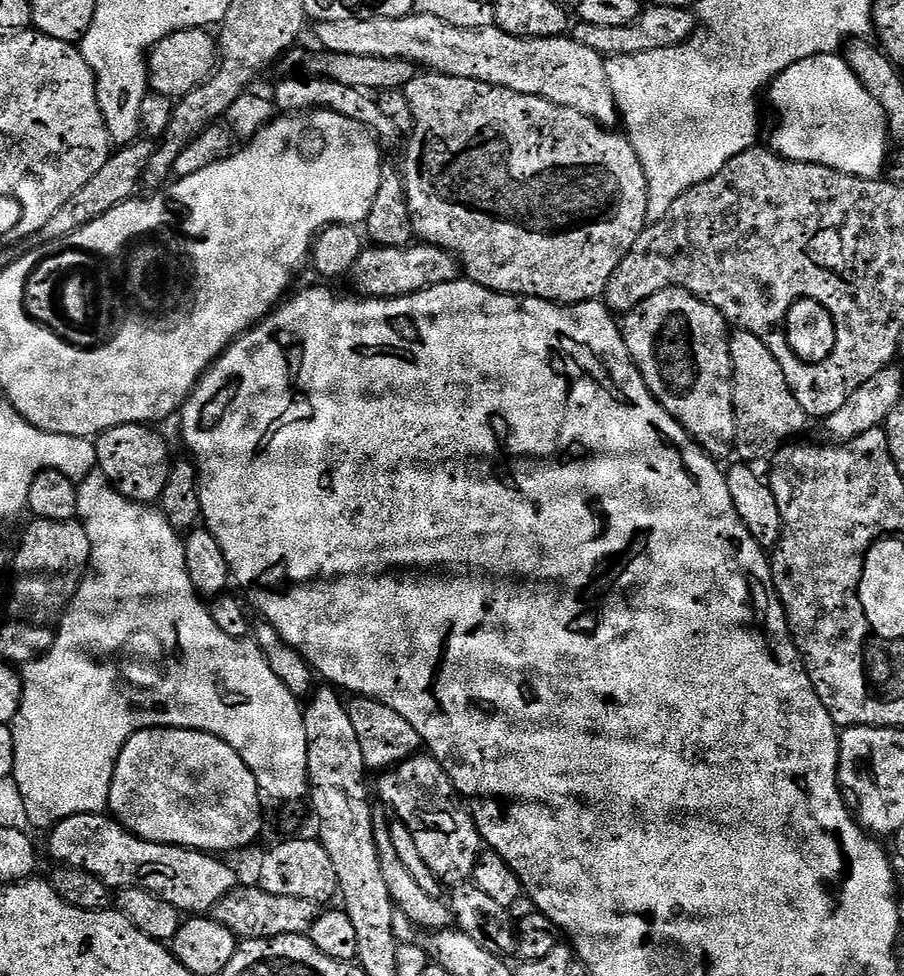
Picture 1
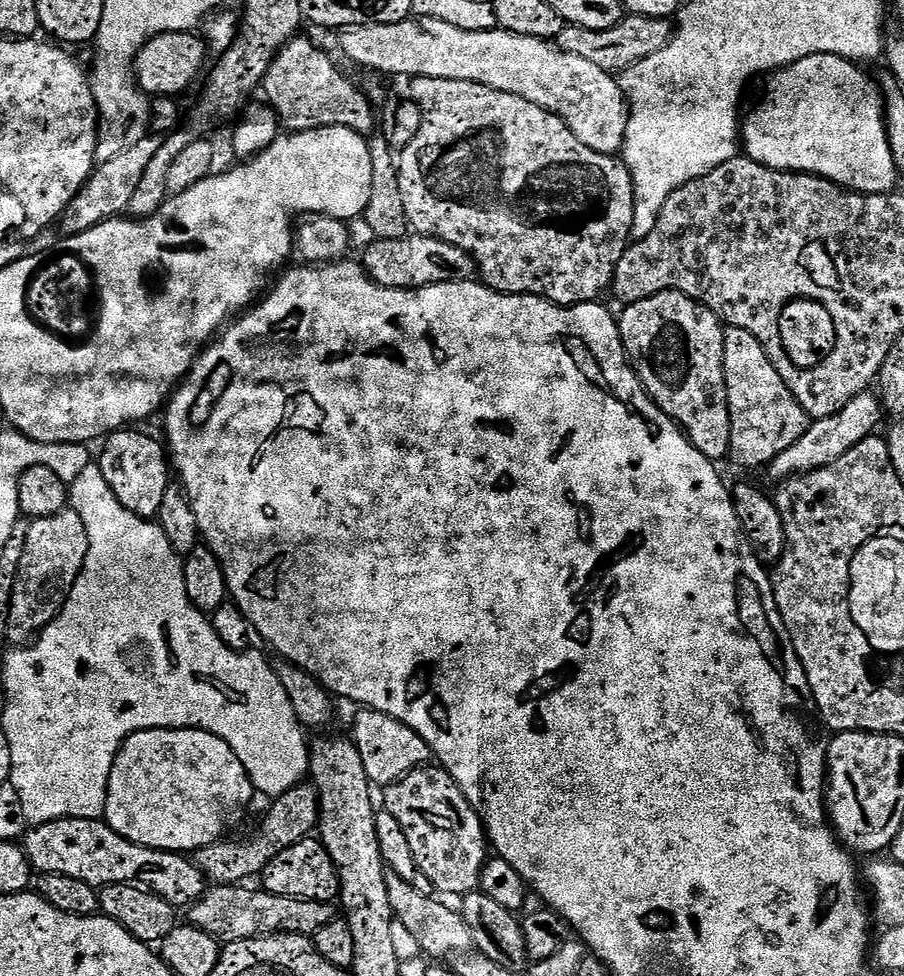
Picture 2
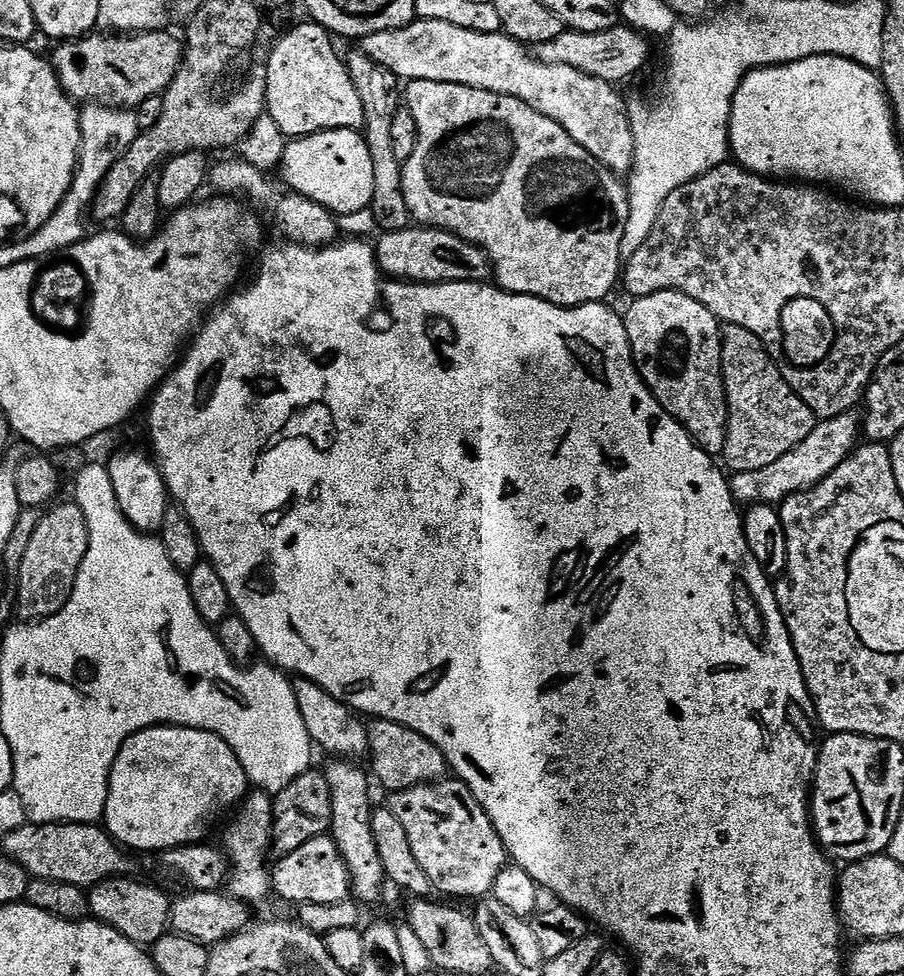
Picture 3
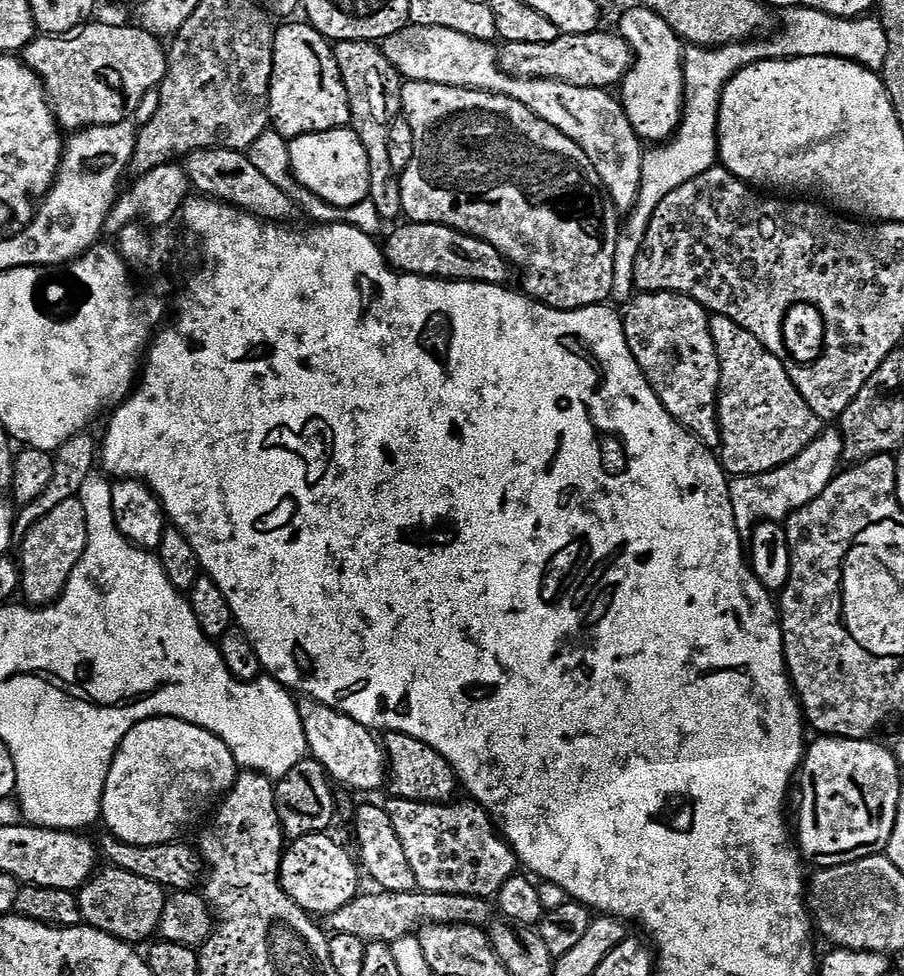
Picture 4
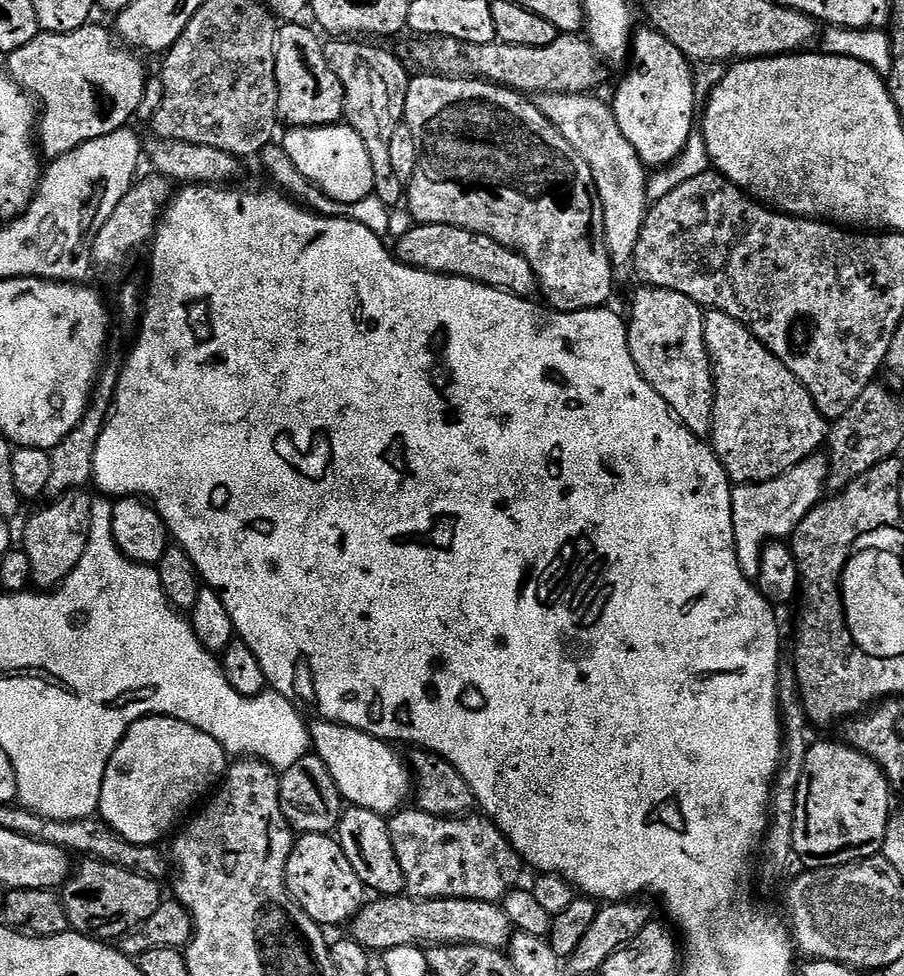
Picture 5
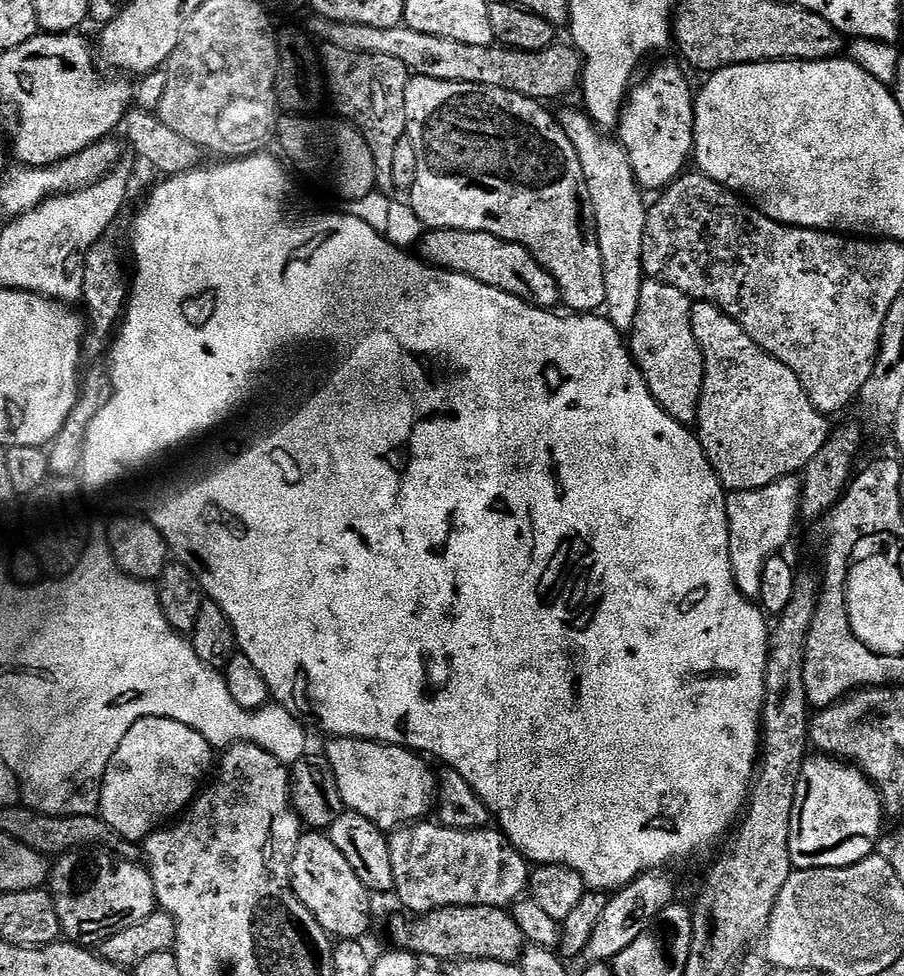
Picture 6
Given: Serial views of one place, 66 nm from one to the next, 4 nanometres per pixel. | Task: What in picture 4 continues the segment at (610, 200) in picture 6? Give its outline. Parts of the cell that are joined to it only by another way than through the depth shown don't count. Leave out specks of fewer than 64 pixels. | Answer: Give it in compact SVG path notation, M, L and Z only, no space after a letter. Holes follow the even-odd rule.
M409 23L408 27L398 30L398 34L390 34L383 40L382 51L390 66L394 66L405 81L417 80L438 86L497 92L514 98L514 102L522 102L522 106L538 114L542 122L550 122L554 130L562 130L566 138L582 146L582 154L586 154L594 170L598 170L598 178L617 213L631 212L638 202L645 149L627 120L620 100L611 91L570 86L557 80L511 76L500 68L500 54L495 43L466 38L466 34L458 34L458 30L445 30L442 26Z

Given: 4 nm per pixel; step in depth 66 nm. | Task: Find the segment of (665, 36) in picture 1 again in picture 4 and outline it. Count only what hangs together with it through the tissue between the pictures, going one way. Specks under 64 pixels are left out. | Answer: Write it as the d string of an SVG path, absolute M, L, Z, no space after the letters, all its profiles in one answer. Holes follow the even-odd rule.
M597 30L590 34L557 34L550 42L505 43L499 49L500 68L518 78L557 80L570 86L611 89L619 85L633 62L631 46L615 31Z

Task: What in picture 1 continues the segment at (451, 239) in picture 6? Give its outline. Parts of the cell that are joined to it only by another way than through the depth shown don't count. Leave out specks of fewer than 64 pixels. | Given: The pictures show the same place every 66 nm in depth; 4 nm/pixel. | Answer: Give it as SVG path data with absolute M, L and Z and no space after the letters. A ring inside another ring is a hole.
M413 242L407 248L394 246L365 247L364 253L350 273L350 281L357 288L359 295L364 298L379 298L393 300L399 296L409 296L421 292L423 288L433 288L449 284L461 279L462 269L460 261L433 244Z

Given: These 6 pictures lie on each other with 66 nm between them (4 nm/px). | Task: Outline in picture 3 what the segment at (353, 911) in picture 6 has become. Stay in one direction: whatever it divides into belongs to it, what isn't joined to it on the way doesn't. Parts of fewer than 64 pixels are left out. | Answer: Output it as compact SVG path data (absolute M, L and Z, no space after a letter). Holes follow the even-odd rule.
M325 834L318 838L310 838L298 850L279 857L270 868L270 888L284 900L289 900L293 906L318 903L330 906L334 902L349 899L352 886L346 862L339 854L339 848L332 841L331 835Z

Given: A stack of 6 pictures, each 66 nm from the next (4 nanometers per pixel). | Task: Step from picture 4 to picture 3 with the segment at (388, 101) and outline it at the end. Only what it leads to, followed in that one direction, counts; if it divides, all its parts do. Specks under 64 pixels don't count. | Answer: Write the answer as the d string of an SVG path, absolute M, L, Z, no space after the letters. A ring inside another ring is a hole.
M356 50L346 56L348 73L354 82L354 90L358 90L358 98L362 100L364 111L364 127L362 135L370 150L370 162L374 162L374 194L370 209L374 222L381 233L393 232L409 227L410 217L406 198L402 190L403 167L394 158L394 142L390 139L390 122L394 114L402 106L401 81L386 66L378 66L362 50Z

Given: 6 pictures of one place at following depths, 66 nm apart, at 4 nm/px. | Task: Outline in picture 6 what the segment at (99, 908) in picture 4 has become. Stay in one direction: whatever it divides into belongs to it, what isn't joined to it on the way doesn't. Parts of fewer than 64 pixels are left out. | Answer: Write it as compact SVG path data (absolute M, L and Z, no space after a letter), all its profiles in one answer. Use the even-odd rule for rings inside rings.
M77 850L64 853L51 865L50 895L54 910L58 914L61 933L71 943L81 946L98 946L106 938L118 934L118 930L126 930L126 926L134 926L142 922L142 918L150 918L150 914L158 908L154 882L147 867L134 860L113 856L107 850Z

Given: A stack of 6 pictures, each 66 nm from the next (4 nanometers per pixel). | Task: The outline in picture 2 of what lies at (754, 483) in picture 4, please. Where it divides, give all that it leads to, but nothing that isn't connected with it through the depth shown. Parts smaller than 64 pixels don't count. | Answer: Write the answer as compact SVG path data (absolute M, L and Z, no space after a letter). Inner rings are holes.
M875 391L860 392L850 398L850 402L846 402L846 406L838 410L838 414L821 420L813 419L806 434L802 434L802 438L798 438L798 442L794 442L790 450L782 450L782 454L778 454L778 458L774 458L771 464L767 465L766 473L768 472L769 478L776 480L775 482L783 482L793 474L826 466L842 458L842 454L858 446L858 442L862 442L867 436L873 435L879 429L876 427L879 426L880 419L885 419L885 416L884 405Z

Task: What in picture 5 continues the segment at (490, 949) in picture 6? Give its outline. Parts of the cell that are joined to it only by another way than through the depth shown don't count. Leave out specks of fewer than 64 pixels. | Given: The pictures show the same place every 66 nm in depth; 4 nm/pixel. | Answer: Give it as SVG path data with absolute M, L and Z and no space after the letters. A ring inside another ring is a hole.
M407 894L369 899L351 920L351 928L351 939L357 940L372 954L383 954L395 947L438 944L473 944L504 950L512 941L514 931L499 903L474 898L417 900Z

